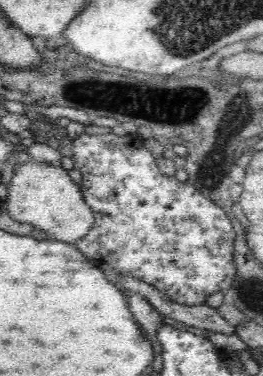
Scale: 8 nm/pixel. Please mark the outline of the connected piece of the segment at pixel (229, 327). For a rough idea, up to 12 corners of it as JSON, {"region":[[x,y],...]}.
{"region":[[131,276],[122,289],[143,295],[168,321],[200,333],[233,334],[211,306],[187,306]]}

